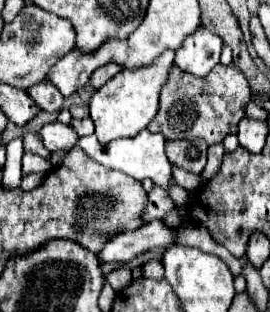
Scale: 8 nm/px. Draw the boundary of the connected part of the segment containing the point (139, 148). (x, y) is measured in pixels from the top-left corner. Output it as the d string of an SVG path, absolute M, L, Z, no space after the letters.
M142 129L136 137L130 137L130 139L118 139L118 141L112 141L108 145L102 145L96 135L88 135L88 137L82 137L78 141L78 147L84 149L94 161L98 161L100 165L106 165L110 169L116 169L116 171L122 171L138 181L144 181L144 179L152 179L156 185L160 185L162 189L168 191L170 187L170 161L166 157L166 151L164 151L164 135L160 133L150 133L148 129Z

